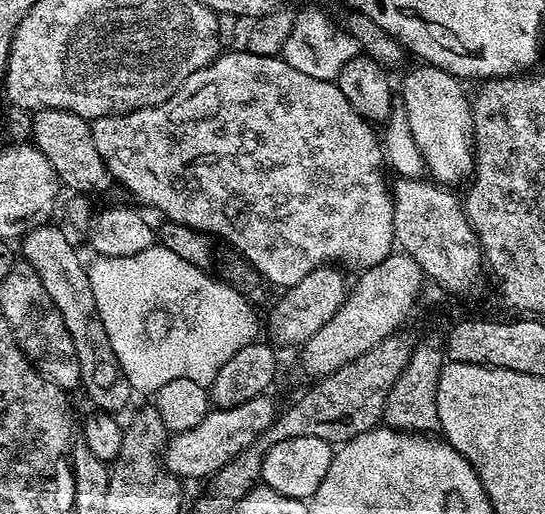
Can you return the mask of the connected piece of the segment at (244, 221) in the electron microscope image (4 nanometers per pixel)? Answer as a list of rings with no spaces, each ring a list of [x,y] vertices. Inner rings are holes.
[[[239,48],[236,54],[220,53],[214,62],[193,72],[193,76],[189,76],[189,80],[185,80],[185,84],[181,84],[181,88],[177,88],[177,92],[173,92],[173,96],[169,96],[169,100],[165,100],[160,106],[141,108],[134,110],[132,114],[97,118],[90,125],[96,150],[100,152],[101,160],[107,165],[108,172],[116,183],[120,182],[137,201],[160,210],[166,221],[185,224],[216,239],[224,238],[229,245],[239,249],[236,251],[246,258],[253,269],[263,275],[272,287],[293,286],[298,281],[305,280],[309,272],[324,264],[366,268],[373,264],[381,264],[385,256],[393,253],[393,247],[396,245],[393,232],[395,202],[391,199],[389,178],[383,175],[385,159],[376,127],[366,122],[351,107],[349,100],[345,100],[341,88],[334,81],[313,80],[313,76],[305,76],[305,72],[289,68],[289,64],[282,56],[278,58],[257,56],[248,54],[243,48]]]

